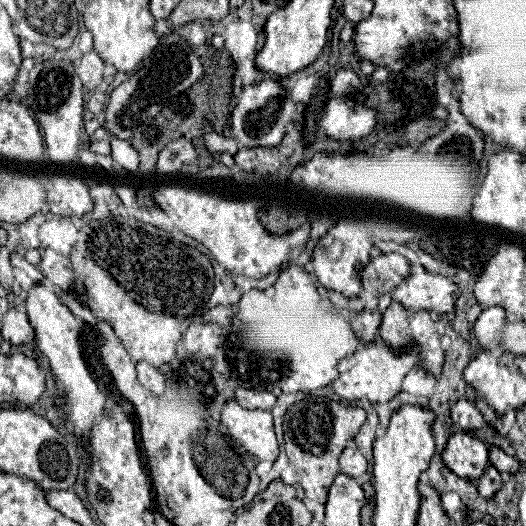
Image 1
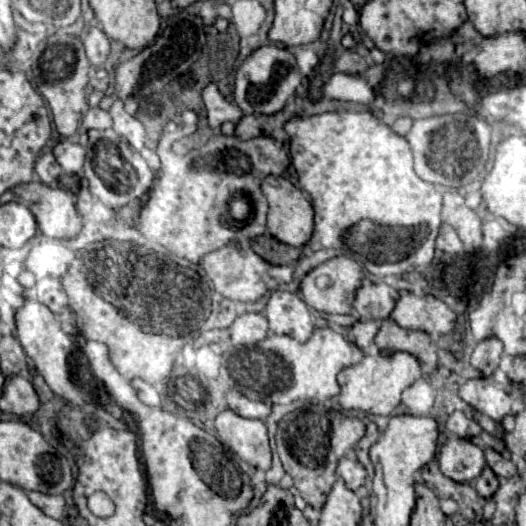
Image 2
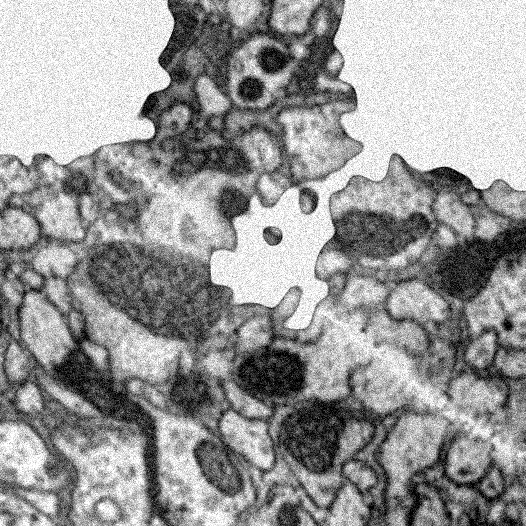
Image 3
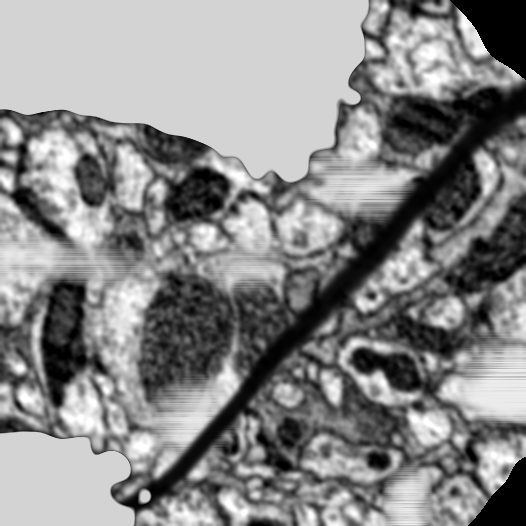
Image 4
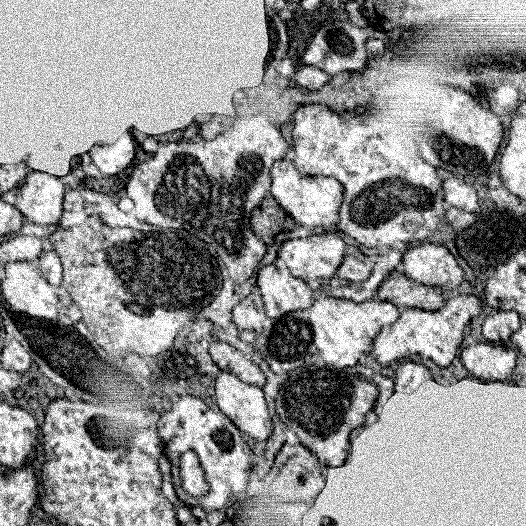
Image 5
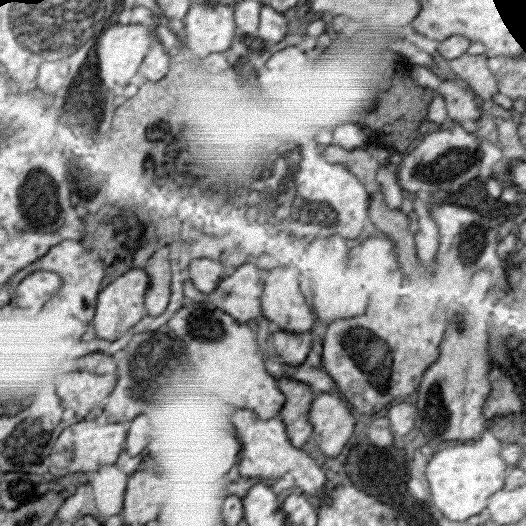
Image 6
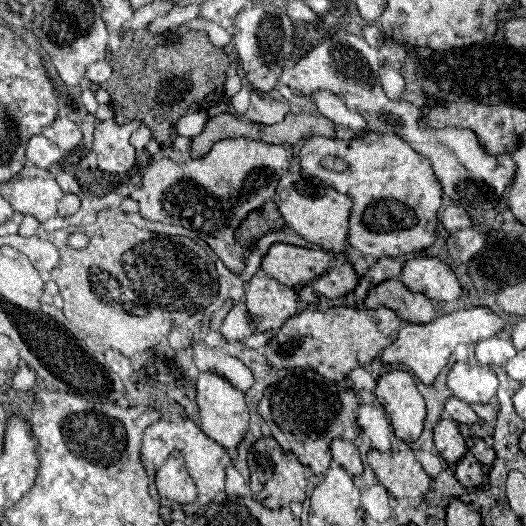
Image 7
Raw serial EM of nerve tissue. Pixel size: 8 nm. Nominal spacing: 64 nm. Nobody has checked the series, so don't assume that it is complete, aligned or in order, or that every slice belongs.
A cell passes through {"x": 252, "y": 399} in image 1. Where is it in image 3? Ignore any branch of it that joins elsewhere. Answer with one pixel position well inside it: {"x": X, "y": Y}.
{"x": 246, "y": 404}

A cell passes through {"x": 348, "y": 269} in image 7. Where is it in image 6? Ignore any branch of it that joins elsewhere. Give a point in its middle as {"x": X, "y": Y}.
{"x": 293, "y": 350}

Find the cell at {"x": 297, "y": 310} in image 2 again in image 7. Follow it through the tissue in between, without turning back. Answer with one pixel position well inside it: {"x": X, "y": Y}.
{"x": 271, "y": 304}

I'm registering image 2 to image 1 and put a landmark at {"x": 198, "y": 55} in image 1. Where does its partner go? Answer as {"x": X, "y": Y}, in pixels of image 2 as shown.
{"x": 202, "y": 33}

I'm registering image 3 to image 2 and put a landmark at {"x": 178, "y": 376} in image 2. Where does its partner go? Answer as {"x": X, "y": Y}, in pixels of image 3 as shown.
{"x": 185, "y": 381}

